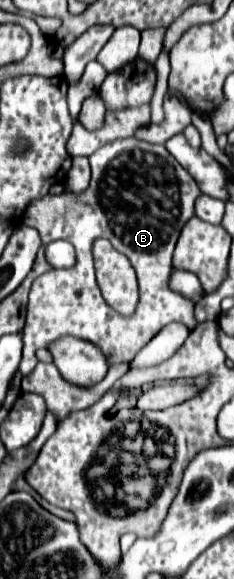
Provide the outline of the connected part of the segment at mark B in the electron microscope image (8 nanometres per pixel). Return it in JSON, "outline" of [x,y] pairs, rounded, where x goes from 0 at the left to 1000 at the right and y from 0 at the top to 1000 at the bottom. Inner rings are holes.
{"outline":[[[504,238],[462,245],[385,266],[376,276],[393,311],[359,339],[197,335],[128,349],[103,363],[94,383],[154,394],[179,418],[291,415],[325,428],[333,453],[316,463],[256,463],[179,473],[137,491],[120,553],[103,566],[103,608],[77,632],[94,649],[137,642],[162,629],[154,604],[205,601],[265,580],[402,591],[419,601],[462,608],[470,629],[496,629],[564,622],[581,608],[726,556],[838,563],[821,553],[829,522],[726,497],[726,477],[744,466],[735,435],[761,404],[829,373],[829,352],[846,339],[863,339],[846,318],[701,252],[581,238]],[[376,352],[402,363],[368,363],[376,373],[359,373],[359,356]],[[419,411],[470,415],[504,435],[538,439],[590,473],[607,522],[590,525],[590,539],[547,553],[496,546],[419,501],[393,442],[393,425]]]}

